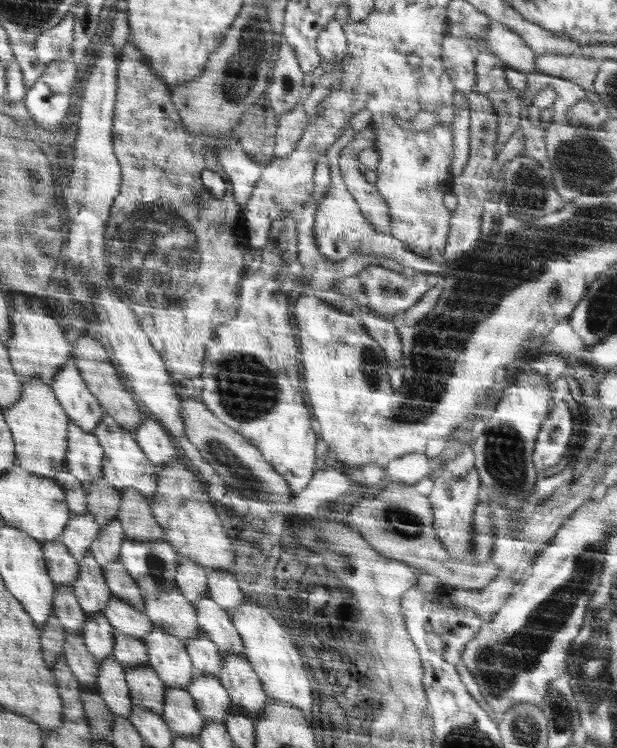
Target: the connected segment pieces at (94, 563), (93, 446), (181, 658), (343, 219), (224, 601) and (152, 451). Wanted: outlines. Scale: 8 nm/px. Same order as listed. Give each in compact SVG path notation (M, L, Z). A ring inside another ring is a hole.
M90 553L80 561L80 572L74 587L81 605L90 616L104 612L114 596L105 575L105 568Z
M72 420L69 439L68 466L71 471L78 475L87 487L93 484L94 479L104 478L106 452L98 436L84 430Z
M152 627L143 638L143 643L147 648L149 664L160 680L168 687L187 690L187 686L196 677L196 671L185 649L185 643L160 627Z
M346 124L340 133L340 136L327 148L325 152L325 157L327 158L327 163L330 169L330 187L326 192L322 200L318 200L318 208L316 210L314 221L314 236L316 236L316 246L318 250L332 262L340 262L344 260L346 256L350 254L376 254L382 256L382 258L390 258L390 260L396 260L404 266L410 266L414 270L420 270L420 272L444 272L446 270L446 262L432 262L432 260L426 260L426 258L420 258L416 254L412 254L406 246L396 238L392 238L390 233L384 236L384 233L376 232L374 227L361 213L358 203L355 198L347 189L344 184L344 180L340 173L339 168L339 157L342 149L355 137L357 132L349 125Z
M211 569L207 576L207 587L208 596L226 612L246 601L238 579L228 571Z
M150 417L144 421L134 433L144 454L151 459L156 468L180 457L167 429L155 418Z

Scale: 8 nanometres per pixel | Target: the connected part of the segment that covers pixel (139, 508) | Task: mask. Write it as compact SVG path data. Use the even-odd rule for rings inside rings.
M132 488L122 493L119 517L125 527L127 538L138 542L165 540L166 531L156 522L148 498Z

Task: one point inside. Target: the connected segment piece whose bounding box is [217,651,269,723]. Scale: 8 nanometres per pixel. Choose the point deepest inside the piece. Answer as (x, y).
(237, 675)

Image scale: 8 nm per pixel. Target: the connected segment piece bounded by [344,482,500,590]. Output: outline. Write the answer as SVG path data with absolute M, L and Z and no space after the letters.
M385 482L373 498L362 497L352 506L344 520L352 530L360 530L360 535L378 555L430 572L437 576L441 583L444 582L442 586L445 588L480 590L486 588L500 572L498 564L492 558L475 561L472 555L466 560L466 557L451 558L447 554L447 548L438 540L433 527L430 501L427 496L418 493L414 485Z

